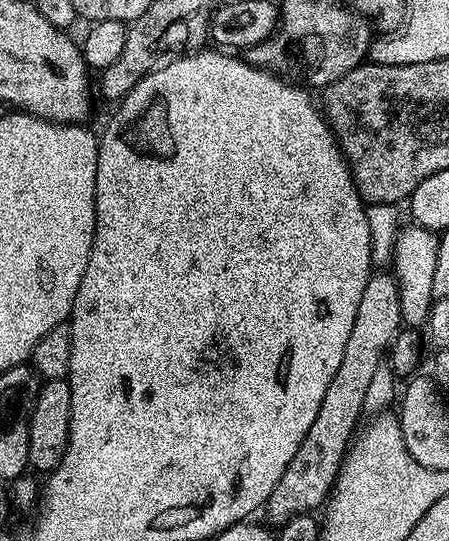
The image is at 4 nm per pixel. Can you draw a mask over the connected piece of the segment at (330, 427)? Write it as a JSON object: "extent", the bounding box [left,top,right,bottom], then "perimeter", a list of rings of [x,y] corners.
{"extent":[267,273,402,525],"perimeter":[[[389,273],[370,274],[363,289],[363,297],[359,297],[359,313],[355,313],[355,326],[351,328],[343,361],[335,372],[335,377],[331,377],[331,385],[327,385],[323,405],[319,405],[319,413],[315,416],[311,429],[307,429],[303,445],[299,445],[295,457],[291,457],[287,473],[279,477],[279,485],[275,485],[271,493],[267,504],[270,524],[284,525],[296,515],[304,515],[317,509],[313,507],[326,506],[327,500],[333,494],[333,487],[337,484],[337,475],[340,474],[349,448],[358,434],[357,422],[365,415],[364,402],[371,377],[386,362],[387,352],[402,329],[396,278]]]}

